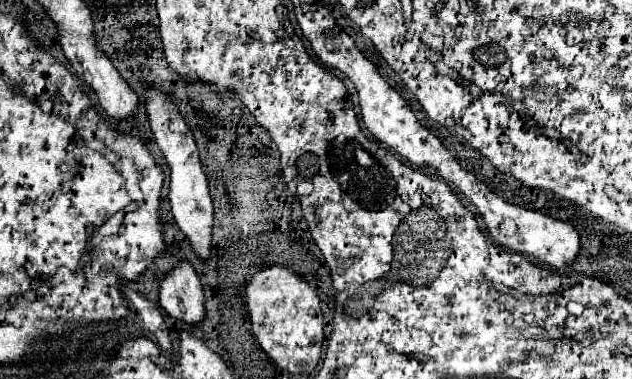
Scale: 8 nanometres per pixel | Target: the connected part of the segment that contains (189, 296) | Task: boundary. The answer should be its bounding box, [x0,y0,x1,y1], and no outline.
[159,263,205,325]

